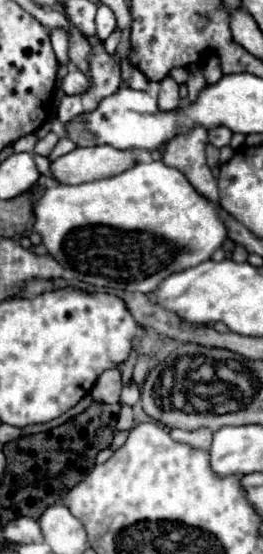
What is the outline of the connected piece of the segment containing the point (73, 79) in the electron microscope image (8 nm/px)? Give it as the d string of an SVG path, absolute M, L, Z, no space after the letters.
M71 71L63 79L65 95L81 95L83 91L87 91L87 87L89 87L89 79L81 71Z

